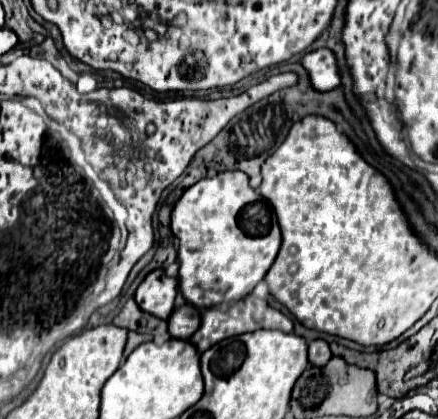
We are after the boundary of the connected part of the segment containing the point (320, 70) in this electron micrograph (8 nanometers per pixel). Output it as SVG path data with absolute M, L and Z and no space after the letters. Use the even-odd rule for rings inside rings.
M313 50L305 54L301 60L301 66L307 70L309 80L313 90L317 92L329 92L341 84L339 72L337 72L337 62L331 50Z

